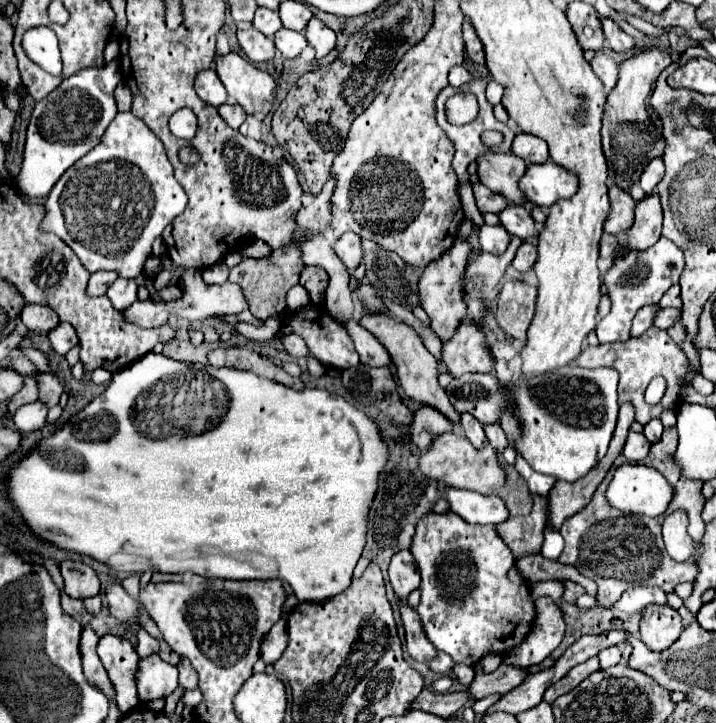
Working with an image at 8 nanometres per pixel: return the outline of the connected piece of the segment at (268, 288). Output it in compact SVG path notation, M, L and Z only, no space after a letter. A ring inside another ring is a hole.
M291 246L291 248L273 250L269 258L259 258L259 260L243 258L235 268L229 270L229 282L235 282L241 286L245 300L249 304L249 312L259 320L267 320L285 310L285 294L291 286L299 284L301 270L303 270L301 254L297 248Z

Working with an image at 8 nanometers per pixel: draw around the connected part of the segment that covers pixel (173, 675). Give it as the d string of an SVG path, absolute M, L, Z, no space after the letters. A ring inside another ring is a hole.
M157 654L143 658L137 672L137 688L141 702L169 696L179 684L177 666L163 662Z

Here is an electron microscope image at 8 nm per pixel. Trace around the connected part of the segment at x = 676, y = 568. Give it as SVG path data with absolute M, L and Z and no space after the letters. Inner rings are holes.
M601 484L595 490L593 500L581 512L569 516L563 522L561 536L565 538L565 548L559 556L559 562L577 566L581 574L597 582L597 598L601 602L601 608L609 608L613 602L617 602L633 582L641 582L641 586L659 586L665 592L675 592L675 586L681 582L693 582L699 574L697 556L687 562L675 562L667 556L661 540L663 516L647 518L611 508L605 500L605 490L607 484ZM613 576L625 578L619 580Z

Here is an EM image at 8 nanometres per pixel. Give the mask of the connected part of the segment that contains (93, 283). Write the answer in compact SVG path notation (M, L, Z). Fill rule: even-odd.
M95 272L91 274L91 280L89 280L89 292L91 296L103 296L107 292L107 288L119 278L117 272Z

